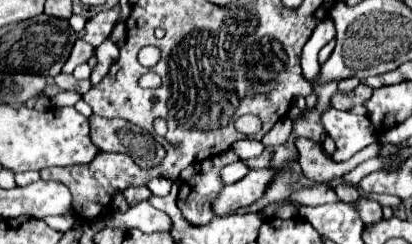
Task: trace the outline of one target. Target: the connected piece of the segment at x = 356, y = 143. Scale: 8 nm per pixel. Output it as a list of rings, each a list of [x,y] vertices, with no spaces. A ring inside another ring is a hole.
[[[329,109],[323,115],[325,131],[333,137],[337,149],[332,154],[332,160],[341,162],[349,160],[363,147],[375,143],[375,127],[369,117],[361,117],[355,113],[343,113],[337,109]]]

